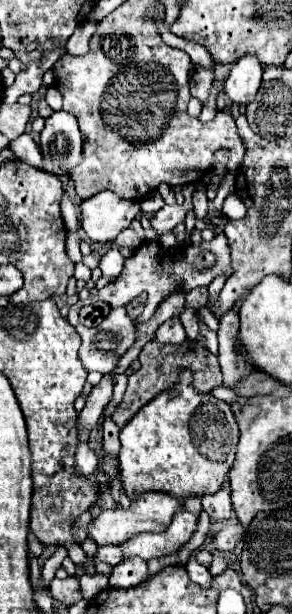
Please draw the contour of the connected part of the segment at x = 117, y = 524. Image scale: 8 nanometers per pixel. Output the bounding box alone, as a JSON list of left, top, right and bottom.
[88,492,182,546]

